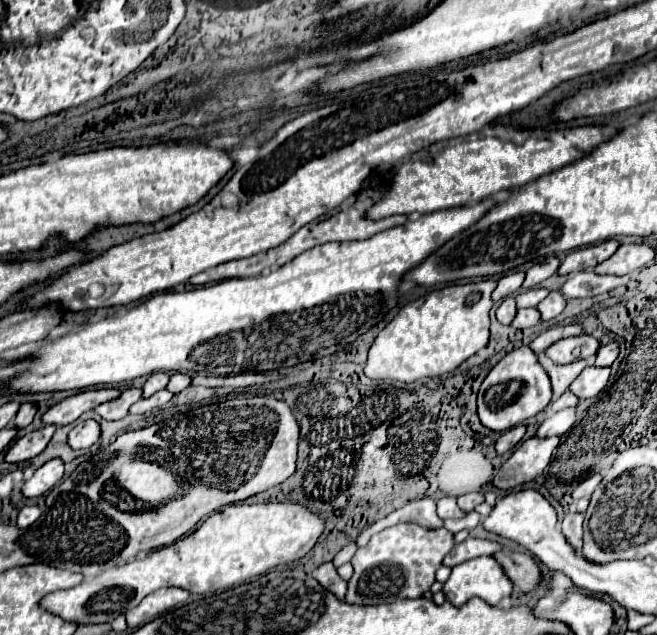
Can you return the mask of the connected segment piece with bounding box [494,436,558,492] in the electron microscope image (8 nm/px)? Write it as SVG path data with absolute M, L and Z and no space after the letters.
M528 438L514 454L502 464L494 476L494 486L512 492L520 490L524 484L532 482L552 460L552 450L558 446L558 438Z

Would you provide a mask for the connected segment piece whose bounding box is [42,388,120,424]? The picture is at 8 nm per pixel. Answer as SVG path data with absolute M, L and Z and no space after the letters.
M92 388L92 390L84 390L78 392L74 396L64 398L62 402L58 402L56 406L52 406L44 416L42 422L44 424L70 424L74 422L78 416L82 416L84 412L96 408L102 402L114 400L120 396L120 388Z

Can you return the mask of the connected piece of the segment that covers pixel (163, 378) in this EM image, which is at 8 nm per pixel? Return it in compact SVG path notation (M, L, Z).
M156 372L156 374L152 374L152 376L146 380L146 384L142 386L144 398L148 398L148 396L152 396L154 392L166 388L168 380L170 380L170 374L168 374L168 372Z

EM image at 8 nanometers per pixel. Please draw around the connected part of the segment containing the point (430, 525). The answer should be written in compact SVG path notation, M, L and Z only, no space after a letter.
M424 498L424 500L416 500L416 502L410 502L406 506L402 506L400 510L388 514L386 518L374 522L372 526L368 526L356 540L358 548L366 546L370 536L380 532L382 528L388 528L388 526L394 526L398 522L414 522L418 526L424 526L428 530L436 530L436 528L442 528L442 520L438 518L436 514L436 502L430 500L430 498Z

